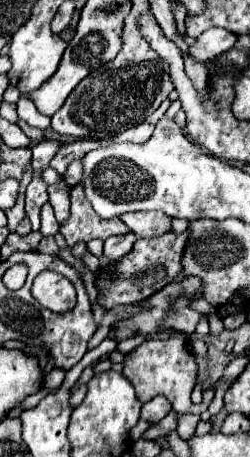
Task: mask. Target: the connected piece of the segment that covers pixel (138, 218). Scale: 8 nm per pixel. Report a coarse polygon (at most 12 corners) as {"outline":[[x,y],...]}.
{"outline":[[145,210],[119,216],[139,238],[161,236],[172,218]]}

